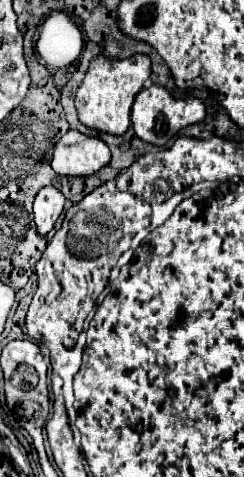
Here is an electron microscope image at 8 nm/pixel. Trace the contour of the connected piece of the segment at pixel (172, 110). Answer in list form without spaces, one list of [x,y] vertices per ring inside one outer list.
[[[151,85],[151,87],[145,87],[137,97],[135,97],[135,103],[133,103],[133,111],[131,111],[131,123],[133,123],[133,129],[137,133],[139,139],[147,141],[147,143],[153,143],[153,145],[167,145],[167,141],[171,137],[175,137],[179,133],[179,129],[187,127],[187,125],[193,125],[193,123],[199,123],[205,119],[205,105],[201,99],[175,99],[165,87],[161,85]]]

